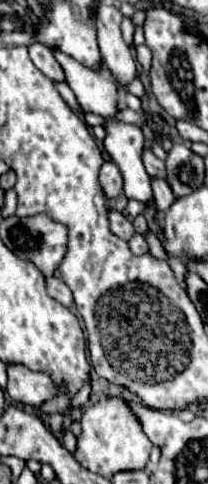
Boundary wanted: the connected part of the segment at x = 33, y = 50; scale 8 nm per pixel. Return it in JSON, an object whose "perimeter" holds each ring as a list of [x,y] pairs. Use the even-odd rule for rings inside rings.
{"perimeter":[[[31,43],[29,45],[29,57],[35,63],[35,67],[41,73],[45,73],[49,79],[53,79],[53,81],[63,81],[65,79],[59,63],[55,61],[55,57],[53,57],[53,53],[51,53],[51,49],[47,45]]]}

